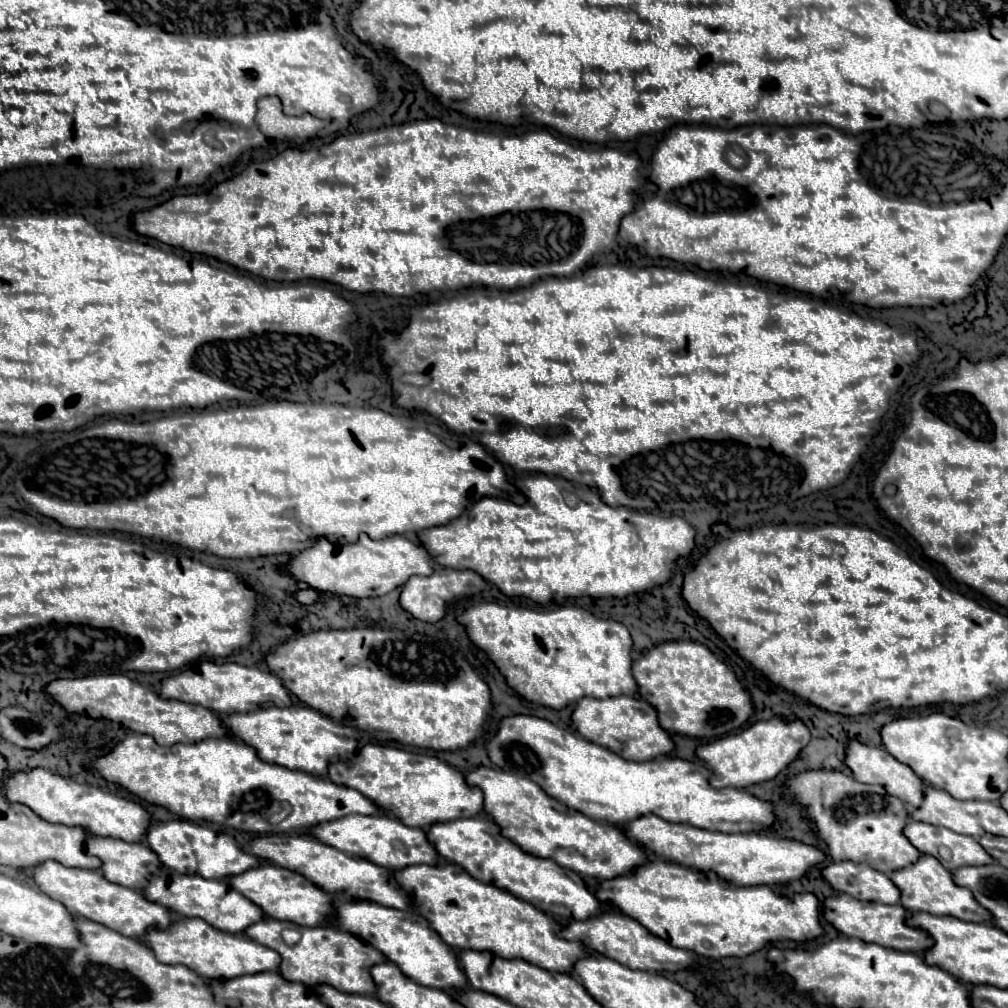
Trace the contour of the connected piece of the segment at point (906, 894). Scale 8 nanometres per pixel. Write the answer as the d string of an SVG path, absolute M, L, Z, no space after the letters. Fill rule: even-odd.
M923 855L915 865L901 869L901 871L893 871L889 875L893 879L893 883L901 889L901 905L907 907L909 911L917 913L917 911L925 911L931 915L949 915L961 921L977 921L977 923L991 923L993 915L981 907L977 903L977 899L973 897L969 887L961 887L953 881L953 873L949 869L945 869L935 857L931 855Z

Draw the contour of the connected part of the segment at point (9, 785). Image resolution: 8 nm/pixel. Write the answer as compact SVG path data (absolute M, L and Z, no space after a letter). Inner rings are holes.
M31 769L11 775L5 781L5 795L9 801L23 803L31 807L39 817L49 823L63 823L63 825L81 825L91 835L99 837L115 837L123 841L143 841L145 833L151 825L151 813L137 801L113 795L99 787L77 783L73 779L65 779L61 775L49 773L45 769Z

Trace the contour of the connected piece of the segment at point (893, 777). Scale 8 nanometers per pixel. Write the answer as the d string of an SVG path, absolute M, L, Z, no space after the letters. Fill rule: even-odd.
M849 741L849 749L847 749L845 763L853 771L853 775L855 775L857 781L883 785L889 795L899 797L911 809L917 809L921 805L923 797L925 797L925 781L919 775L915 775L911 767L907 767L905 763L899 763L883 747L869 747L869 745L863 745L863 743L857 743L857 741Z

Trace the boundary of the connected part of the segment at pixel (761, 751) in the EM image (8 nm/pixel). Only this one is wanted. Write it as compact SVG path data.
M773 717L769 721L759 721L741 733L715 739L697 749L697 757L711 769L711 785L717 787L749 787L775 779L787 765L799 759L801 751L809 745L811 731L801 719L783 721Z

